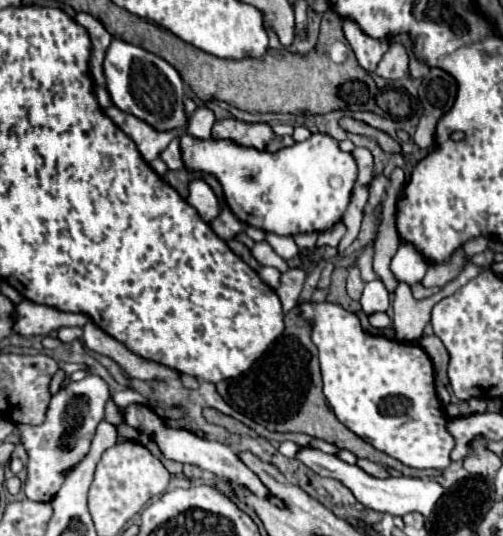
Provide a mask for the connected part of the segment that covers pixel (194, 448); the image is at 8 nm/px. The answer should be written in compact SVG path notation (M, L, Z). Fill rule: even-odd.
M129 405L129 407L125 407L125 421L131 425L131 427L135 427L137 431L145 431L145 433L149 433L157 443L159 443L159 447L161 447L161 451L163 451L163 455L167 457L167 459L175 459L175 461L179 461L179 463L191 463L191 465L197 465L197 467L201 467L201 469L205 469L205 471L211 471L217 479L221 479L221 481L227 481L229 485L243 485L245 489L249 489L253 495L257 495L257 497L261 497L261 499L269 499L269 501L273 501L277 507L285 507L285 503L283 501L279 501L279 499L275 499L271 493L269 493L269 489L261 483L261 479L239 459L239 453L235 453L229 445L223 445L223 443L217 443L217 441L205 441L205 439L201 439L199 435L195 435L195 433L189 433L189 431L175 431L175 429L171 429L157 413L153 413L149 407L145 407L145 405Z

